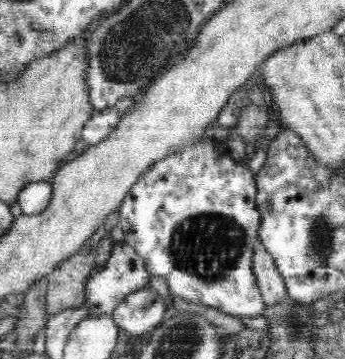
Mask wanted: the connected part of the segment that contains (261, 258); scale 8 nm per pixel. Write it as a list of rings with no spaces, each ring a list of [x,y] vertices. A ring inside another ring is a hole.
[[[262,243],[254,247],[253,272],[267,306],[274,306],[287,297],[284,277],[279,274],[275,260]]]

